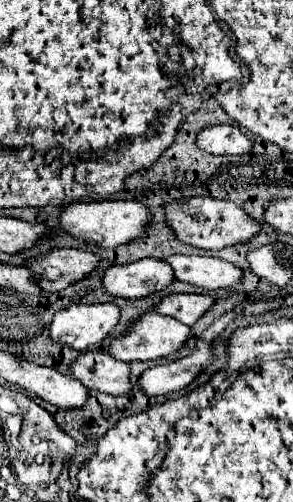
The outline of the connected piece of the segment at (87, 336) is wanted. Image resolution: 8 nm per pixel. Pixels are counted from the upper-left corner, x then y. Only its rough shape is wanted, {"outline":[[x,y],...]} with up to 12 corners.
{"outline":[[71,303],[53,315],[49,335],[87,351],[119,321],[113,303]]}

